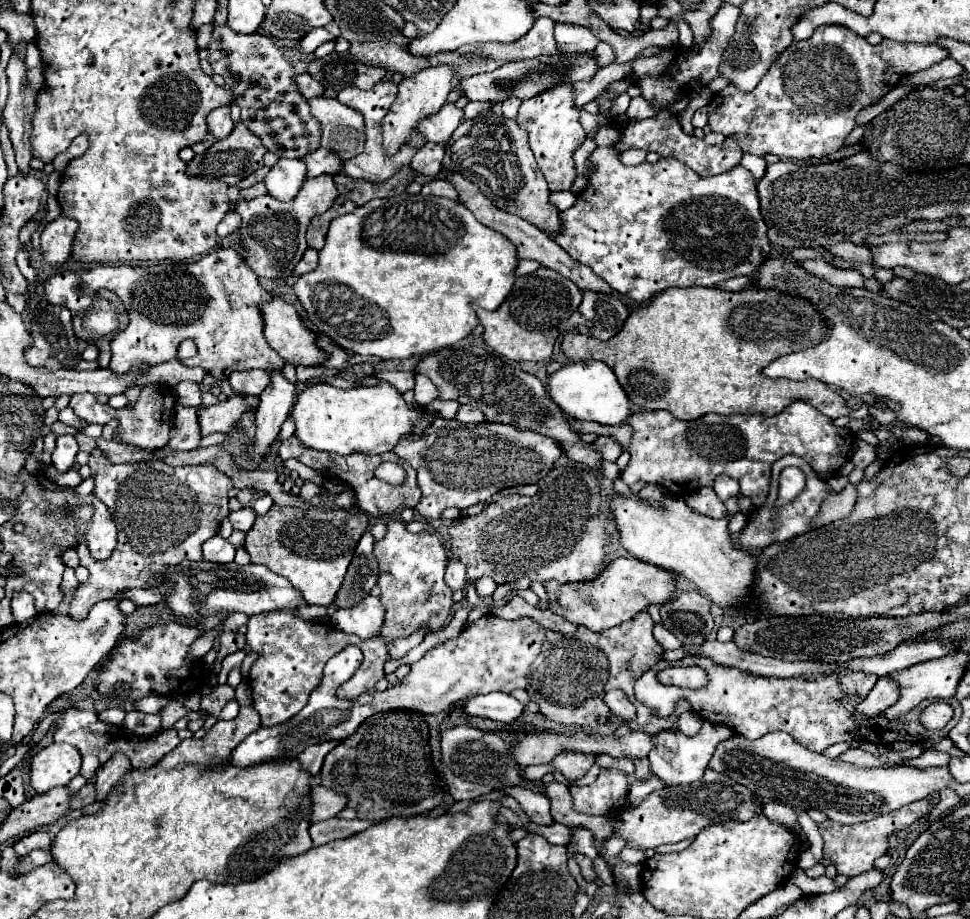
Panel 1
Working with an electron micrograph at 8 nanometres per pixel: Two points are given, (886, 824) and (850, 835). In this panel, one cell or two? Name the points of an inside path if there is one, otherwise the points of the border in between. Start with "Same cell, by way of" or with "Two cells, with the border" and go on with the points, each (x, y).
Same cell, by way of (868, 834)

